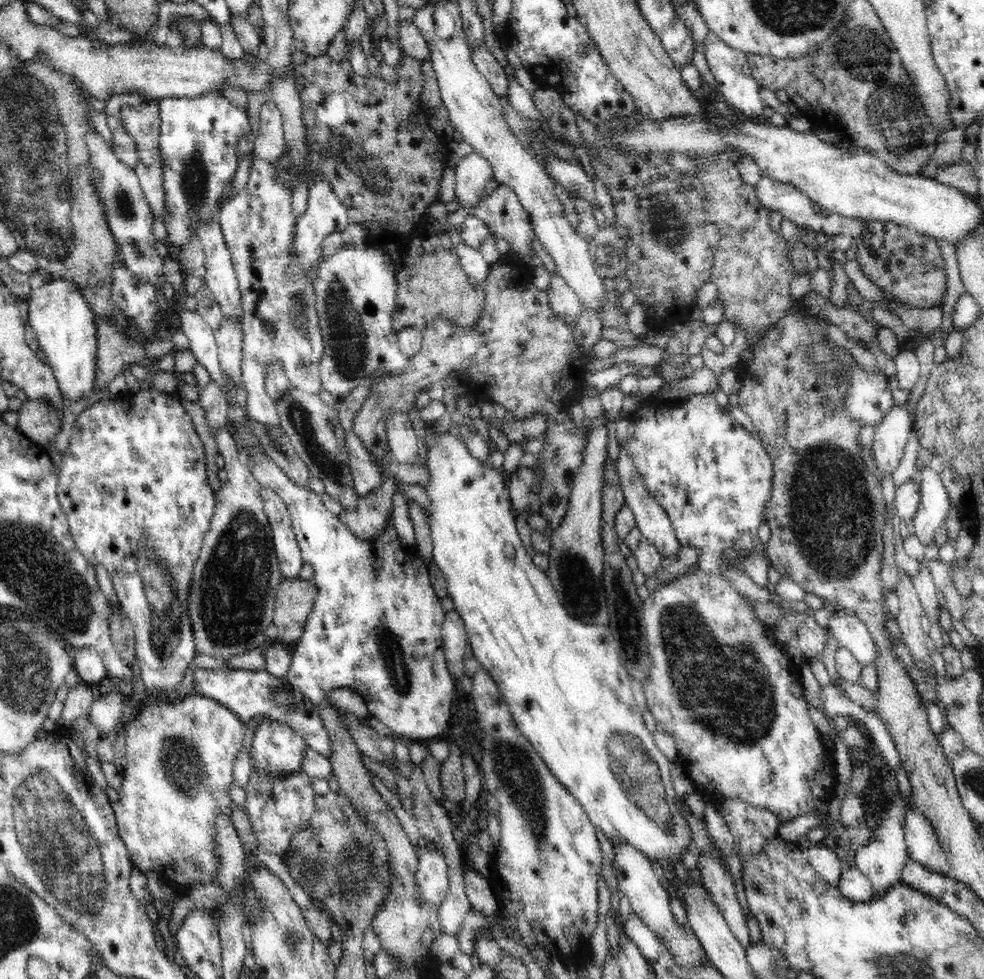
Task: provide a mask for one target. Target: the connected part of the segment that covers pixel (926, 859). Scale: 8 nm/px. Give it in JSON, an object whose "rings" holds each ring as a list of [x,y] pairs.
{"rings":[[[912,807],[905,818],[905,841],[910,859],[928,870],[951,876],[948,859],[941,850],[936,831],[918,807]]]}

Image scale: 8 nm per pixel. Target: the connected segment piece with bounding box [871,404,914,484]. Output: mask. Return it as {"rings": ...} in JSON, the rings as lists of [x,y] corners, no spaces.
{"rings":[[[904,404],[898,408],[892,408],[884,422],[876,428],[876,435],[871,445],[880,468],[880,474],[875,474],[879,484],[882,484],[884,474],[892,475],[900,465],[913,429],[913,421],[914,416]]]}

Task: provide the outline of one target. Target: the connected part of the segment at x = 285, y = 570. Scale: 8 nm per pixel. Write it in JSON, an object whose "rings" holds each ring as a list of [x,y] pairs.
{"rings":[[[261,486],[264,511],[272,527],[273,546],[284,579],[297,579],[305,561],[291,525],[291,518],[284,501],[272,489]]]}

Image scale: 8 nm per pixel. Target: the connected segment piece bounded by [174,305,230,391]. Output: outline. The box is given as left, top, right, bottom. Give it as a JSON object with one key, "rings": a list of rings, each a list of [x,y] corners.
{"rings":[[[174,305],[174,313],[178,314],[180,328],[188,337],[189,349],[209,372],[210,381],[218,383],[224,391],[230,391],[218,360],[218,347],[212,327],[204,322],[198,311],[185,310],[182,305]]]}

